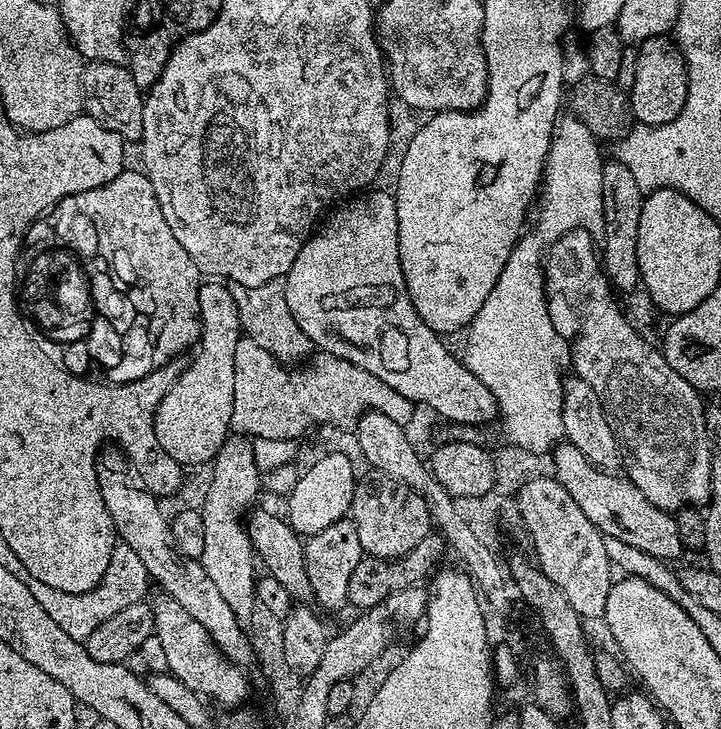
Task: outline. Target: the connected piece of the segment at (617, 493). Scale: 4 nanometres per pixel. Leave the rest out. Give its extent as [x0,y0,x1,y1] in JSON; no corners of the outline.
[550,442,685,562]

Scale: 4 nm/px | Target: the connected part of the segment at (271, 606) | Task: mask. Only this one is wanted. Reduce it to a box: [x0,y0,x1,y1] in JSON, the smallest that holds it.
[246,510,314,620]

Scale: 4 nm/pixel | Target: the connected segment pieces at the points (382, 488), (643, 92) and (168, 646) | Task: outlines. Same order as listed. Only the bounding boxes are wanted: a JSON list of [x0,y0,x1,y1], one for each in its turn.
[[350,474,433,560],[630,36,688,124],[152,593,250,708]]

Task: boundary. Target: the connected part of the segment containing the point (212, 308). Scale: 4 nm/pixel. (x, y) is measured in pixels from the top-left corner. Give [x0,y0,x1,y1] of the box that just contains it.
[154,280,243,468]

